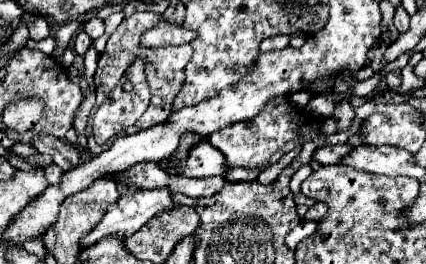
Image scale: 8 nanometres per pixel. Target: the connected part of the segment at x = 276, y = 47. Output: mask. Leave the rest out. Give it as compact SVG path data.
M276 35L276 37L268 37L268 41L260 43L260 51L268 53L268 51L280 51L284 47L288 47L290 37L288 35Z

